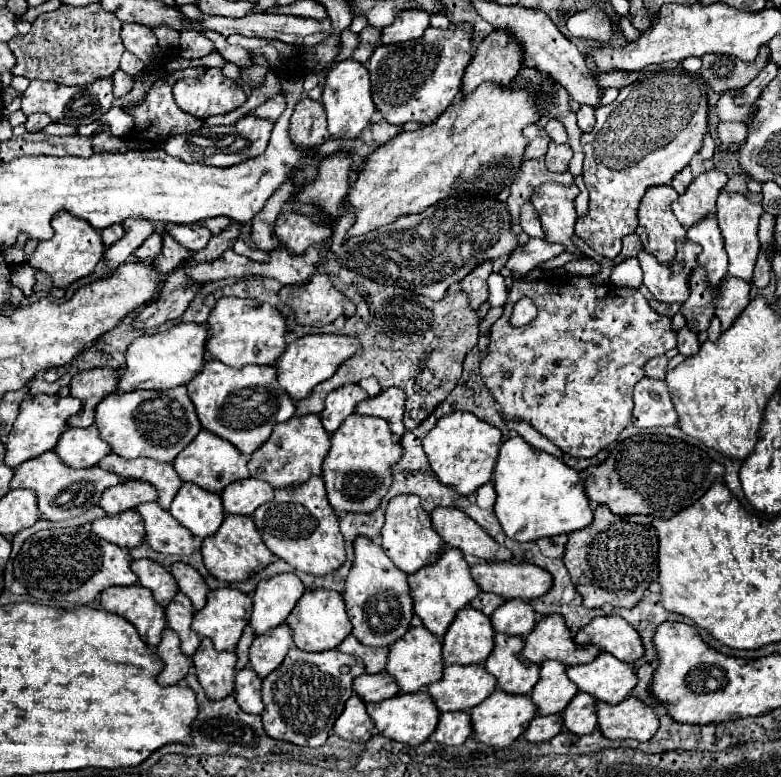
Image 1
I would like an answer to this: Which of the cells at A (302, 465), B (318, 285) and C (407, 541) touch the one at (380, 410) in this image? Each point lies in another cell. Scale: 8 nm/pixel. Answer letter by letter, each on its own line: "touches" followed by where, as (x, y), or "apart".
A: apart
B: apart
C: apart

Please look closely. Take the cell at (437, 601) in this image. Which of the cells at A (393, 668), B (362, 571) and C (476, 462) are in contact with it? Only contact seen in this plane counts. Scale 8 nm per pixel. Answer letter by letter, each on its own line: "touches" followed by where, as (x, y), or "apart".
A: touches (431, 632)
B: touches (411, 594)
C: apart

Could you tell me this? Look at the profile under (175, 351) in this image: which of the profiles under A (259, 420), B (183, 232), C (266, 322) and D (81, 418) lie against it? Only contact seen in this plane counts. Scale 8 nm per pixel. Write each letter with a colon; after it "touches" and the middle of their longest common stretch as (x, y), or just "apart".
A: touches (198, 373)
B: apart
C: touches (207, 340)
D: touches (118, 381)

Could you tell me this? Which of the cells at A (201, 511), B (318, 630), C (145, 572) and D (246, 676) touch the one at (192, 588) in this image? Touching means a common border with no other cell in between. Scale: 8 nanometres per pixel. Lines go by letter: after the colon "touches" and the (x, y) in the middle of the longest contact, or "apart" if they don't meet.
A: apart
B: apart
C: touches (174, 579)
D: apart

